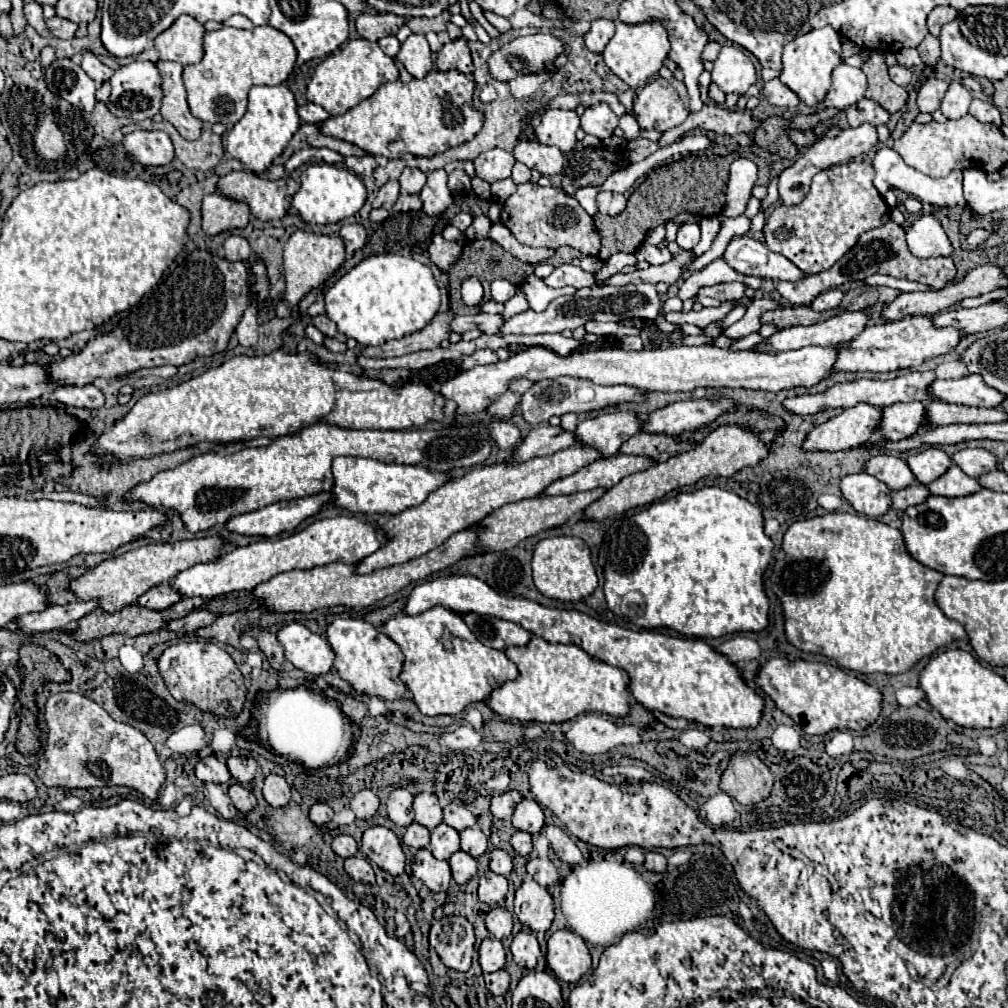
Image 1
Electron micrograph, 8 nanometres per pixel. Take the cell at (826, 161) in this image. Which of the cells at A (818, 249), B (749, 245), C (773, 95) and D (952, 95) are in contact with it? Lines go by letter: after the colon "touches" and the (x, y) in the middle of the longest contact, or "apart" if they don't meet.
A: touches (811, 180)
B: apart
C: apart
D: apart

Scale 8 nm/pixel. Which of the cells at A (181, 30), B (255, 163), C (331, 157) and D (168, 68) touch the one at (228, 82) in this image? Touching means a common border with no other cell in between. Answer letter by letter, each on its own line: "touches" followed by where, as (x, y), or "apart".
A: touches (202, 50)
B: touches (247, 96)
C: apart
D: touches (186, 98)

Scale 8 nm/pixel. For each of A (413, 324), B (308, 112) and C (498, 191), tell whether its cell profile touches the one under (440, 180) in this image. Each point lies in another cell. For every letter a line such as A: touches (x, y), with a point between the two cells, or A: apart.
A: apart
B: apart
C: apart

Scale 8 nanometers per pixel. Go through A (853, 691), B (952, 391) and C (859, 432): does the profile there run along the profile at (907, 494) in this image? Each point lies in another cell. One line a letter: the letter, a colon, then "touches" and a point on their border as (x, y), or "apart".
A: apart
B: apart
C: apart

